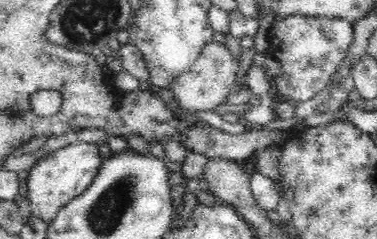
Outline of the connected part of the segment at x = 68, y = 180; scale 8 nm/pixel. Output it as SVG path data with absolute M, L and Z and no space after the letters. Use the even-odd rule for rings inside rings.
M76 141L54 153L46 155L30 169L29 177L24 188L33 215L38 215L44 221L52 222L68 203L84 194L91 187L96 175L102 169L103 158L94 143Z

